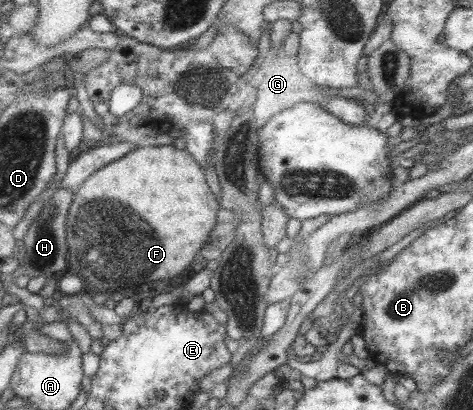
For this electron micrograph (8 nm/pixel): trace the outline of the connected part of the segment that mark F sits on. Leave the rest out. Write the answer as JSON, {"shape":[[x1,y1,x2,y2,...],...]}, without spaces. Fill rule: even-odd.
{"shape":[[143,144,138,148,130,150,125,153,121,159,111,161,106,166,102,167,92,173,84,180,74,192,71,205,66,219,66,245,67,245,67,267,64,273,74,273,80,278,80,281,84,284,86,292,107,292,112,293,114,289,122,287,122,285,139,285,146,283,147,281,163,280,178,275,181,271,188,268,188,265,192,263,196,249,200,249,204,245,204,241,208,239,208,233,212,231,214,225,216,225,216,215,218,213,219,205,215,199,215,196,210,192,206,179,204,179,204,170,202,167,193,160,193,157,182,149,177,149,172,144,168,145,149,145],[128,201,130,201,130,235,134,235,134,241,130,239,128,243]]}

